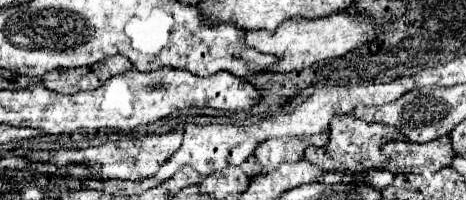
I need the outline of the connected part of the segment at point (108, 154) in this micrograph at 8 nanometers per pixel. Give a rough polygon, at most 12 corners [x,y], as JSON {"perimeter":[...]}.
{"perimeter":[[182,130],[82,150],[30,152],[62,176],[144,180]]}

